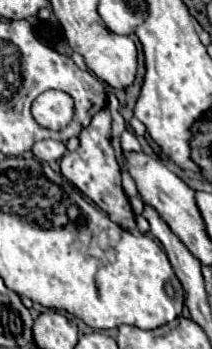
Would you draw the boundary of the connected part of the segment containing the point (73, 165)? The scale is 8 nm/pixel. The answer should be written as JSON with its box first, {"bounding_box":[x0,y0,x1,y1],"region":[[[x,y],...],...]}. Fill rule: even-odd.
{"bounding_box":[61,108,135,232],"region":[[[103,108],[97,116],[93,116],[91,124],[81,130],[79,134],[79,148],[74,152],[67,152],[61,160],[61,172],[63,176],[73,182],[87,198],[91,198],[113,222],[117,222],[121,228],[135,232],[135,214],[129,204],[129,198],[125,196],[121,188],[121,168],[115,158],[115,150],[111,146],[111,114],[107,108]]]}

